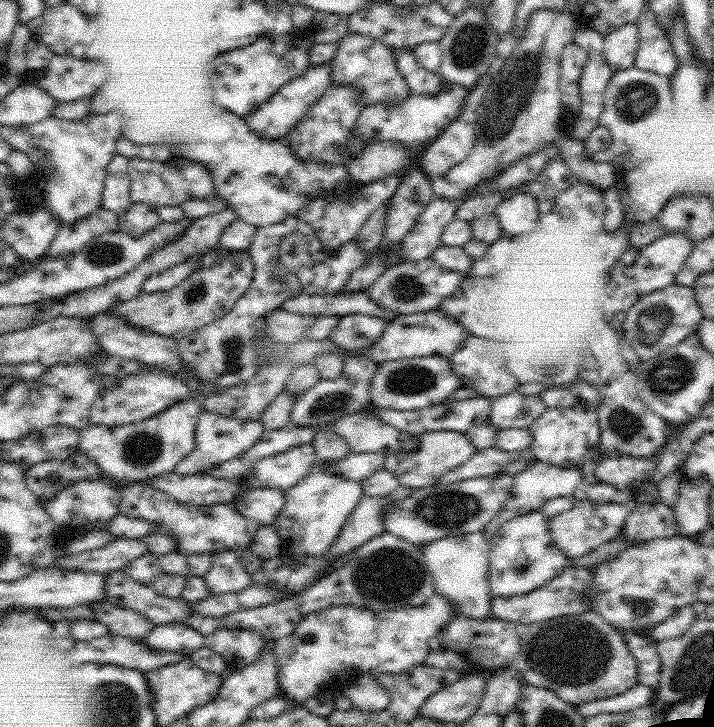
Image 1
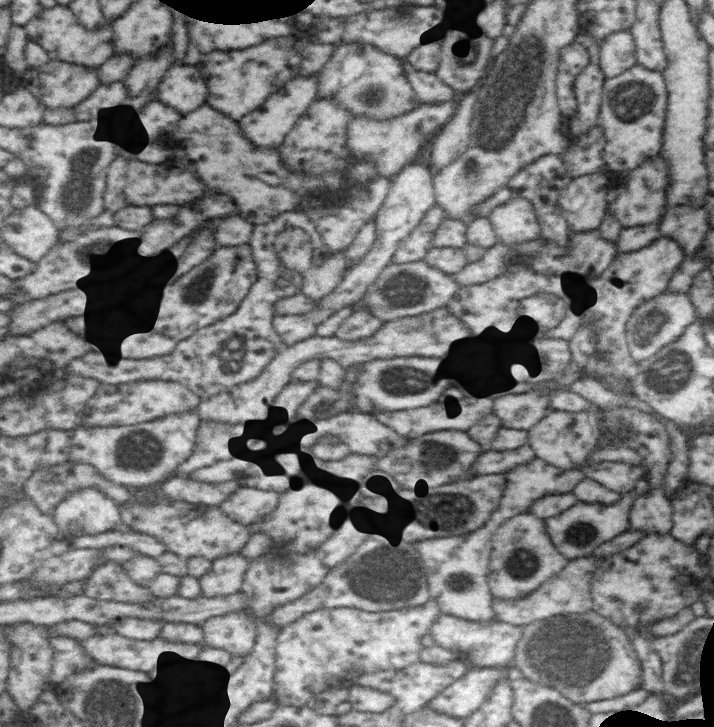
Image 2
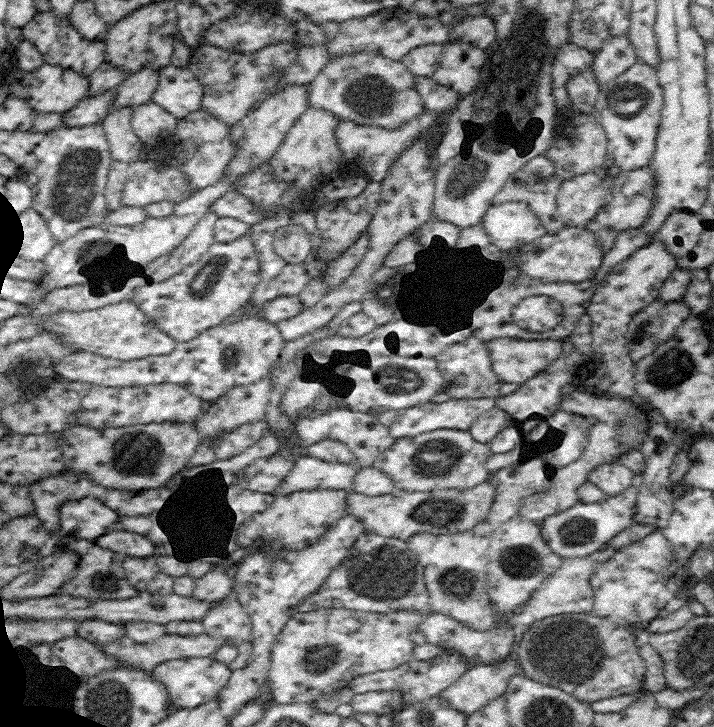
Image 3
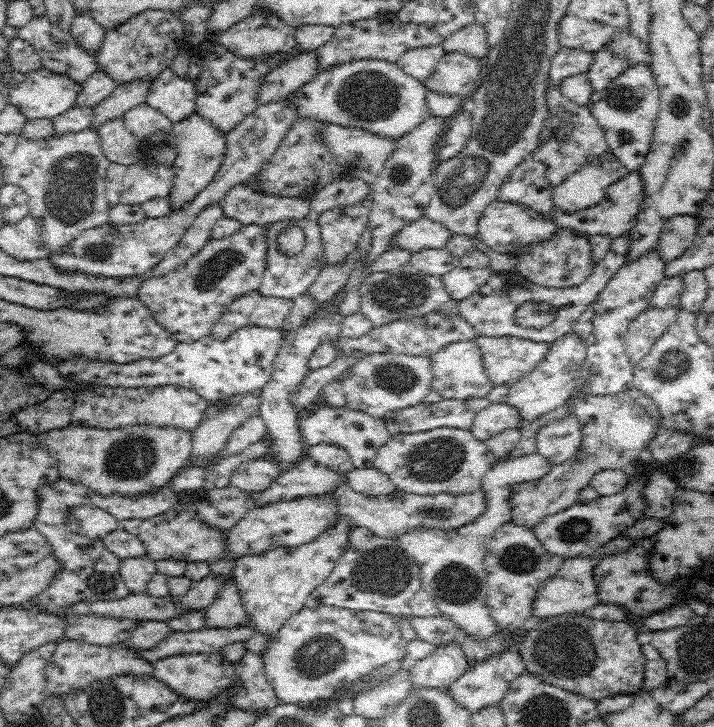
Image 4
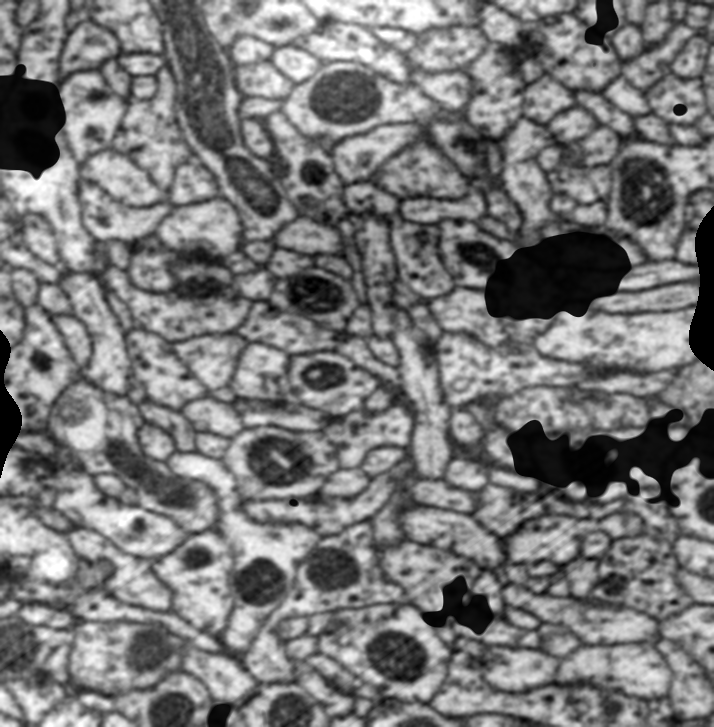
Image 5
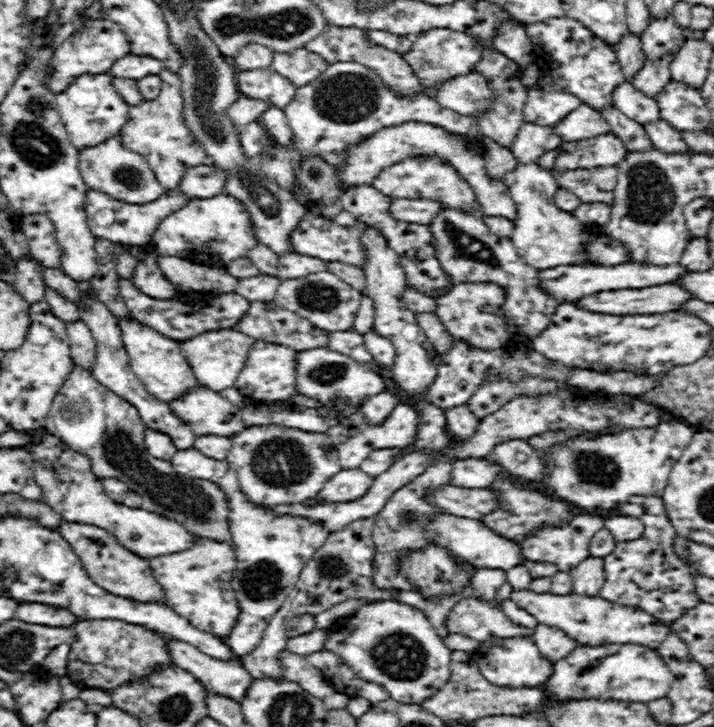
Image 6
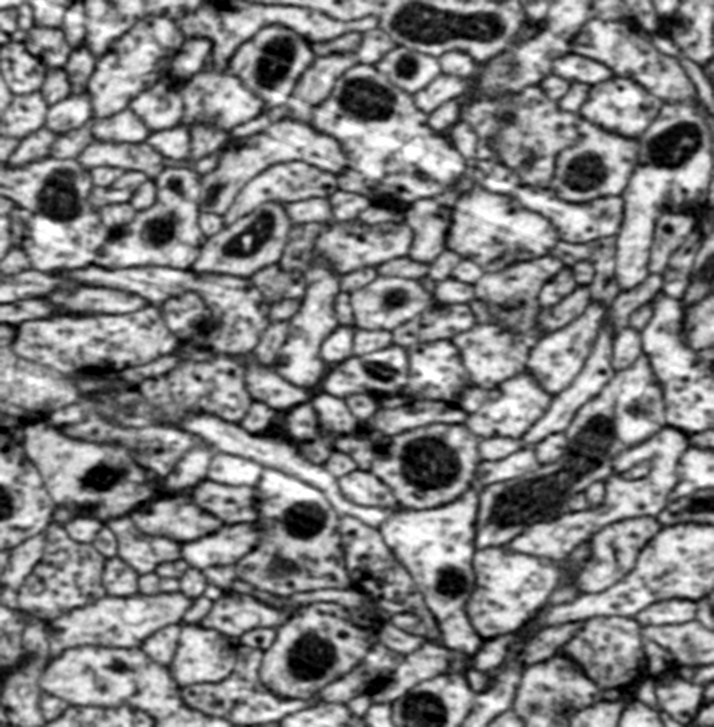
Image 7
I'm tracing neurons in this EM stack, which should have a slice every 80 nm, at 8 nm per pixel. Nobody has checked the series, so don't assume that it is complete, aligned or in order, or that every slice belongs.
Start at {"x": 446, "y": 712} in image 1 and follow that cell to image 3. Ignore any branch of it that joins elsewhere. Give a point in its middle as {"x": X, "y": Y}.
{"x": 473, "y": 691}

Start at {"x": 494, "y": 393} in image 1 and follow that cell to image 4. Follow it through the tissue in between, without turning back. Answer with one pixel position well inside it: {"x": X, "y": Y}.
{"x": 459, "y": 373}

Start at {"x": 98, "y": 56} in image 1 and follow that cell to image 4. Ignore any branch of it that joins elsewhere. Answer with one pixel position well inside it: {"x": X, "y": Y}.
{"x": 59, "y": 53}

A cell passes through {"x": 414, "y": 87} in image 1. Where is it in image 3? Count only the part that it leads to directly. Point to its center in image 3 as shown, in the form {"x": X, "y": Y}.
{"x": 436, "y": 98}

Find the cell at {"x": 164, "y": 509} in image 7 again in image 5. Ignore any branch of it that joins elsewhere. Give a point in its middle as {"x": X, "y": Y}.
{"x": 502, "y": 511}

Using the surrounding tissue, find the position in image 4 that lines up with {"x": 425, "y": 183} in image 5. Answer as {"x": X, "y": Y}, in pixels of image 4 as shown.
{"x": 288, "y": 183}

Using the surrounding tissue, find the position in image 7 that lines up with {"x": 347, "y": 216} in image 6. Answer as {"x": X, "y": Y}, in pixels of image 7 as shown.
{"x": 366, "y": 216}

